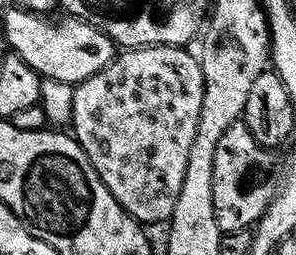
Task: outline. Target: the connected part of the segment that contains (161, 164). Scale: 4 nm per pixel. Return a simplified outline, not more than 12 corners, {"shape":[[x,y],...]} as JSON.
{"shape":[[132,47],[77,84],[69,126],[140,224],[180,197],[199,56]]}

